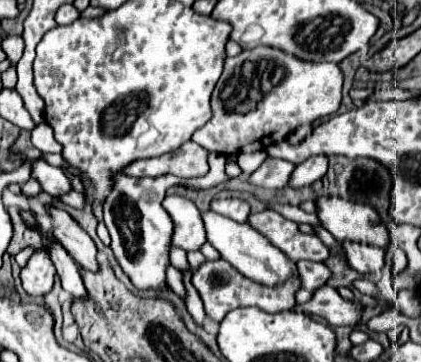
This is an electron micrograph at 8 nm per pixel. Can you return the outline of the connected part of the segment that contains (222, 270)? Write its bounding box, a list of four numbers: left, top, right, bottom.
[193,260,301,322]

